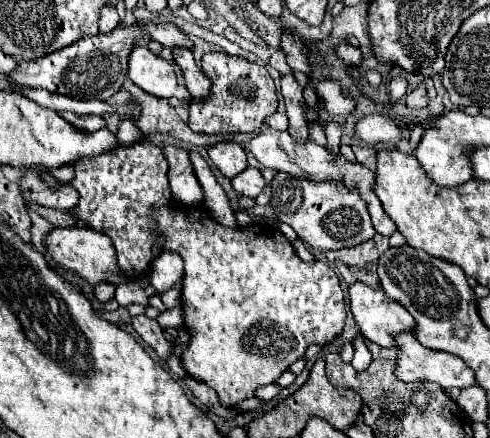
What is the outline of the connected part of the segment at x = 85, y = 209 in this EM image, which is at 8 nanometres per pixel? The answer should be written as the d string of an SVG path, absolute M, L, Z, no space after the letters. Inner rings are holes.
M134 142L130 146L118 146L116 150L110 150L106 154L100 154L100 156L92 156L92 158L84 158L84 160L76 160L74 164L74 180L70 182L70 186L74 186L80 194L78 198L78 204L76 208L72 208L72 216L82 220L86 226L90 226L92 230L96 232L104 232L106 236L112 238L114 242L114 248L116 248L116 258L118 258L118 268L122 272L122 276L126 280L138 280L138 278L144 278L148 276L150 272L150 262L152 262L152 248L154 248L154 242L158 238L158 234L164 238L160 250L168 250L168 252L176 252L182 256L184 260L184 278L182 278L182 294L180 294L180 300L182 300L182 310L184 310L184 326L188 328L188 334L190 334L190 346L188 350L182 354L182 366L186 368L188 374L192 374L196 380L200 382L206 382L208 386L212 386L216 392L218 392L218 398L220 398L220 404L222 406L234 406L236 402L240 400L246 400L246 398L252 398L254 396L254 390L260 388L260 386L266 386L266 384L272 384L282 372L288 370L288 366L292 362L296 362L300 356L304 356L306 348L310 344L318 344L318 346L326 346L326 344L332 344L340 334L342 334L342 328L344 328L344 320L346 320L346 306L344 306L344 296L342 296L342 290L340 290L340 282L338 282L338 276L334 274L334 270L330 266L326 266L324 262L320 260L314 260L314 262L304 262L298 258L298 254L294 252L292 244L284 238L284 234L278 230L278 228L272 228L272 226L266 226L266 224L248 224L244 228L228 228L228 226L222 226L218 224L212 216L206 216L206 208L204 206L182 206L174 200L172 196L172 190L170 190L170 184L168 184L168 162L162 154L162 150L156 146L156 144L150 144L150 142Z

